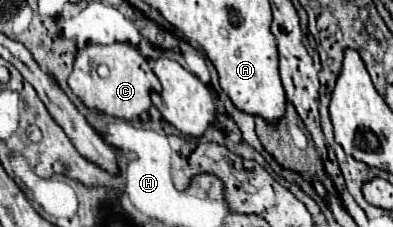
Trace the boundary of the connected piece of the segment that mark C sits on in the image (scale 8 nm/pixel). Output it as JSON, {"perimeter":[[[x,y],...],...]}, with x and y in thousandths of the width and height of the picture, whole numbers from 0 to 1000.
{"perimeter":[[[295,185],[280,203],[224,194],[193,247],[188,317],[173,344],[173,379],[219,476],[310,529],[341,529],[372,502],[387,476],[382,423],[392,405],[412,405],[407,361],[382,300],[382,273],[336,194],[321,185]]]}

